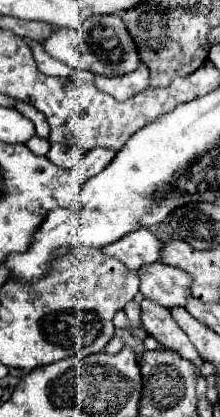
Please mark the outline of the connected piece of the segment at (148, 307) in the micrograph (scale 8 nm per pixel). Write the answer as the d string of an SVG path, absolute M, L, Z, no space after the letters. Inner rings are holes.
M142 301L140 307L142 307L142 325L146 333L158 339L166 349L172 349L180 357L194 363L196 369L200 371L204 365L202 357L196 353L196 347L190 343L188 335L172 321L168 309L156 305L154 301Z

